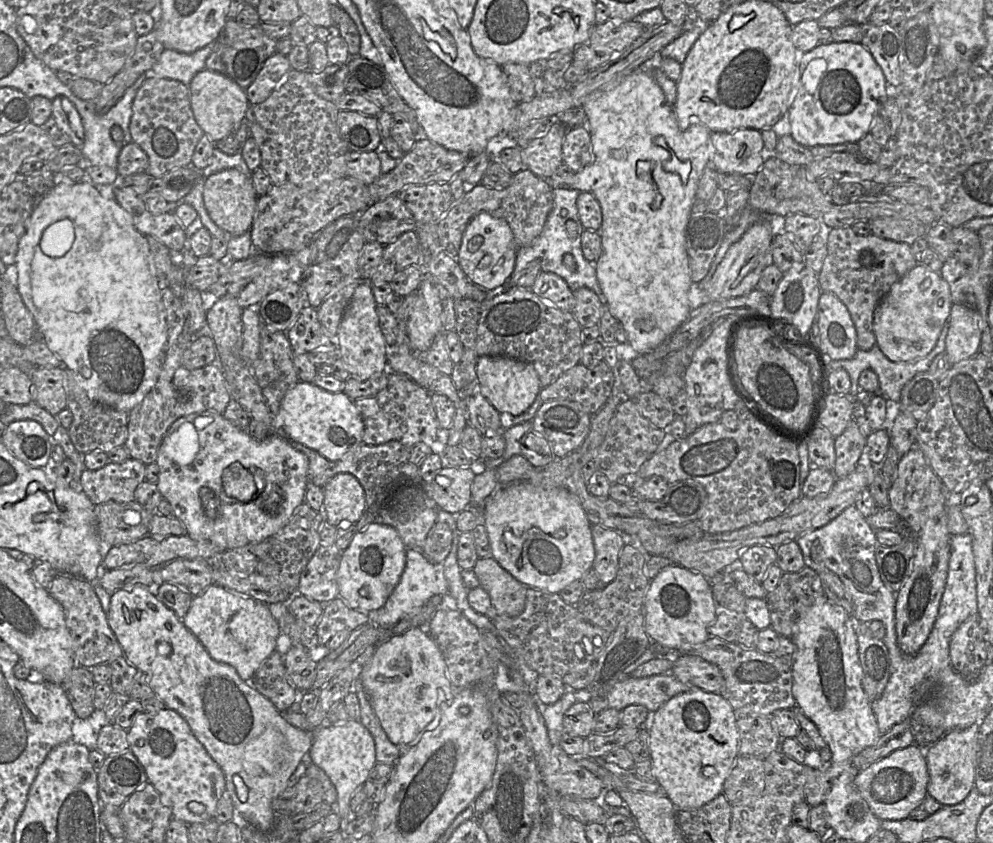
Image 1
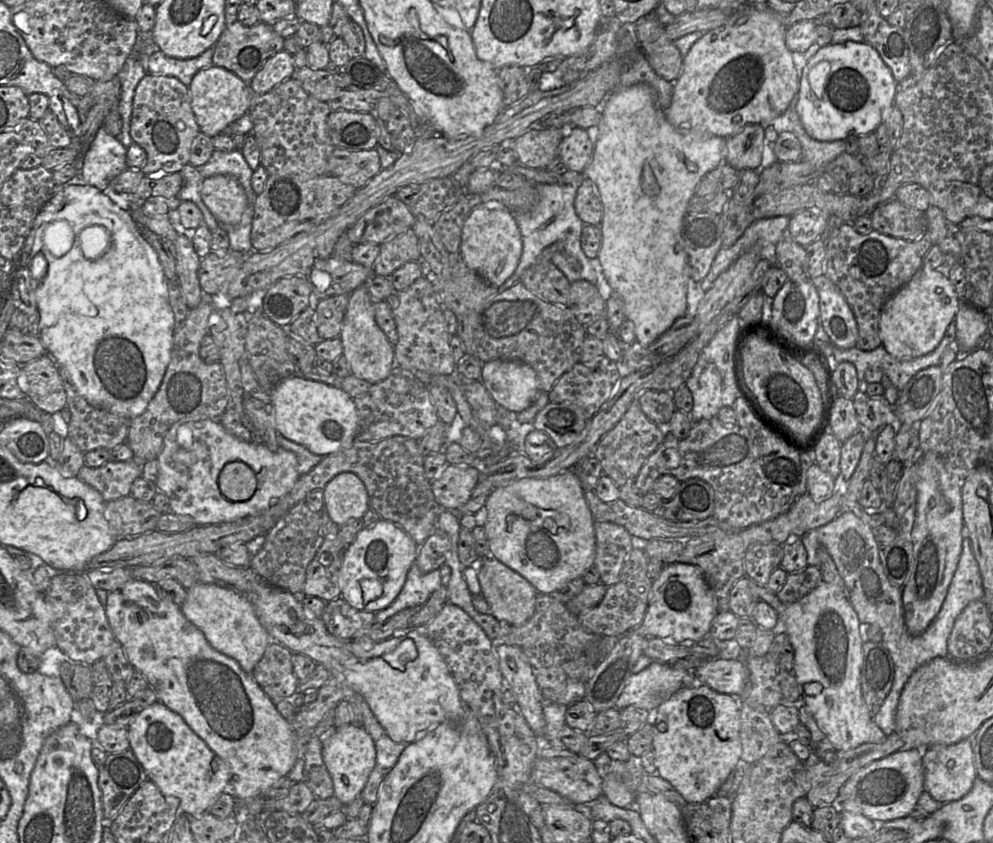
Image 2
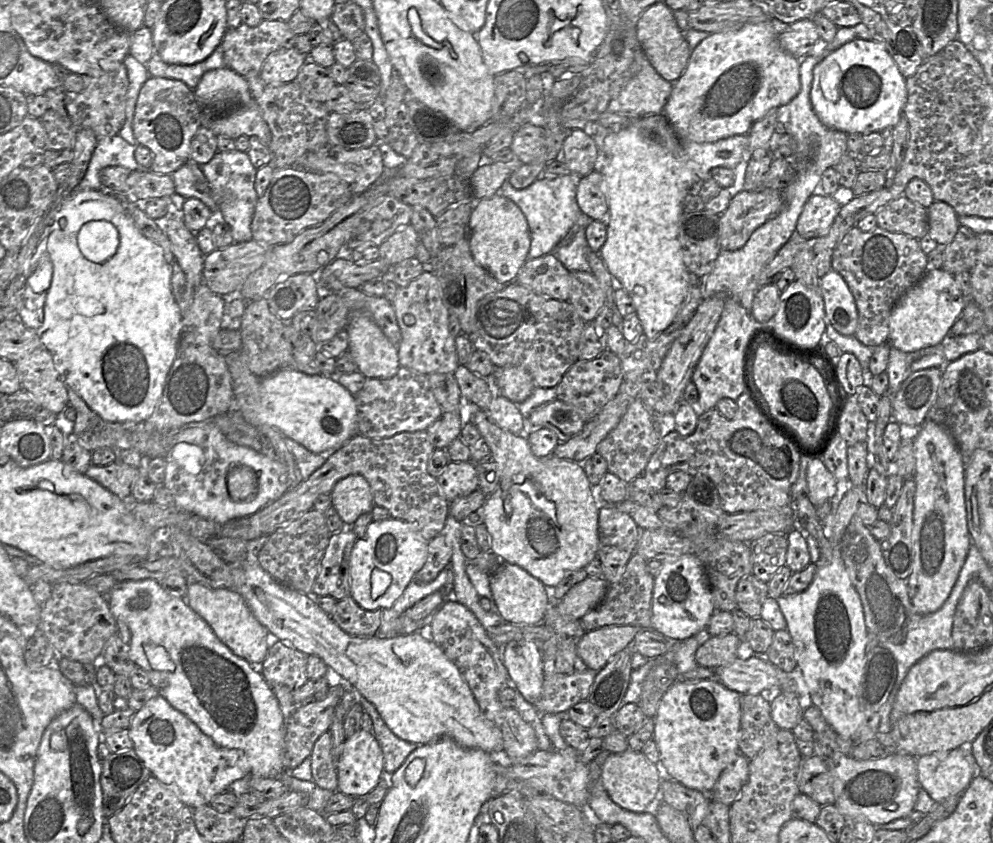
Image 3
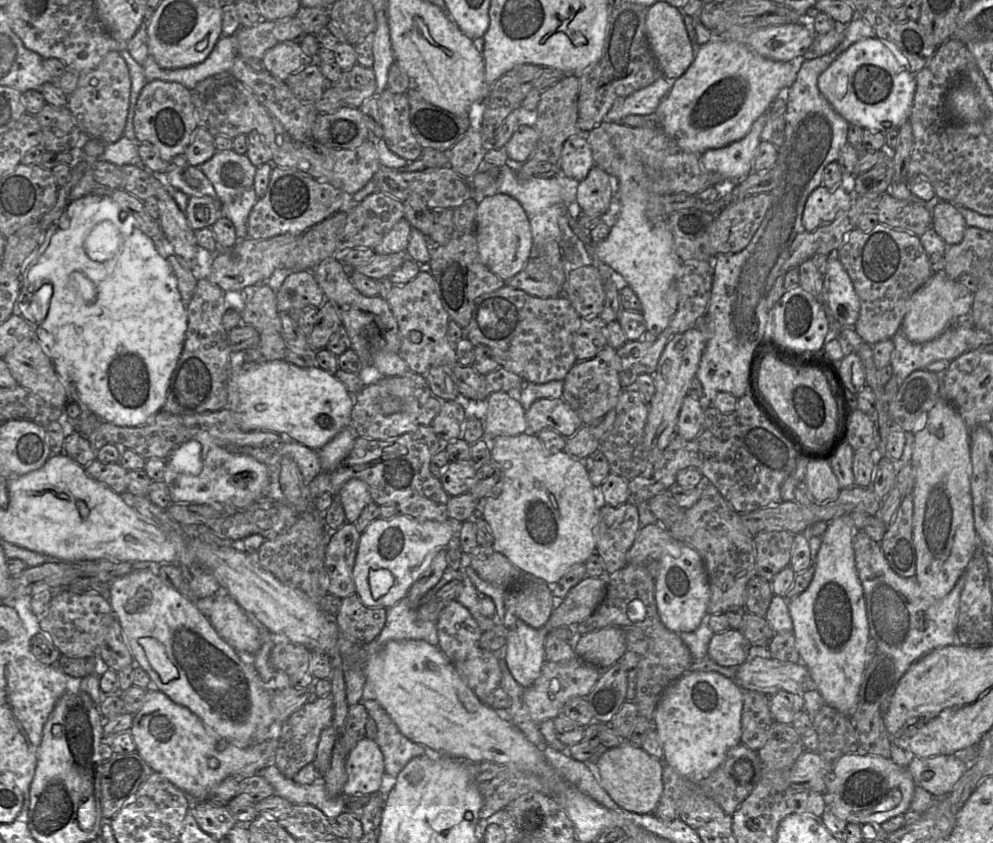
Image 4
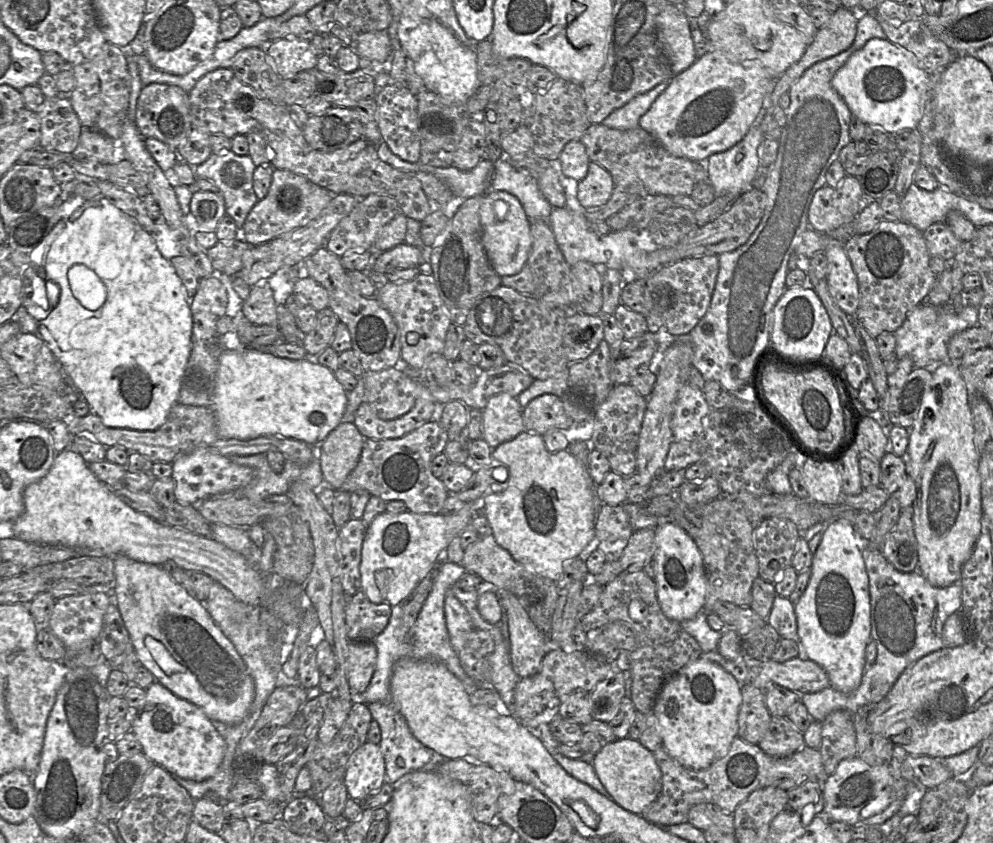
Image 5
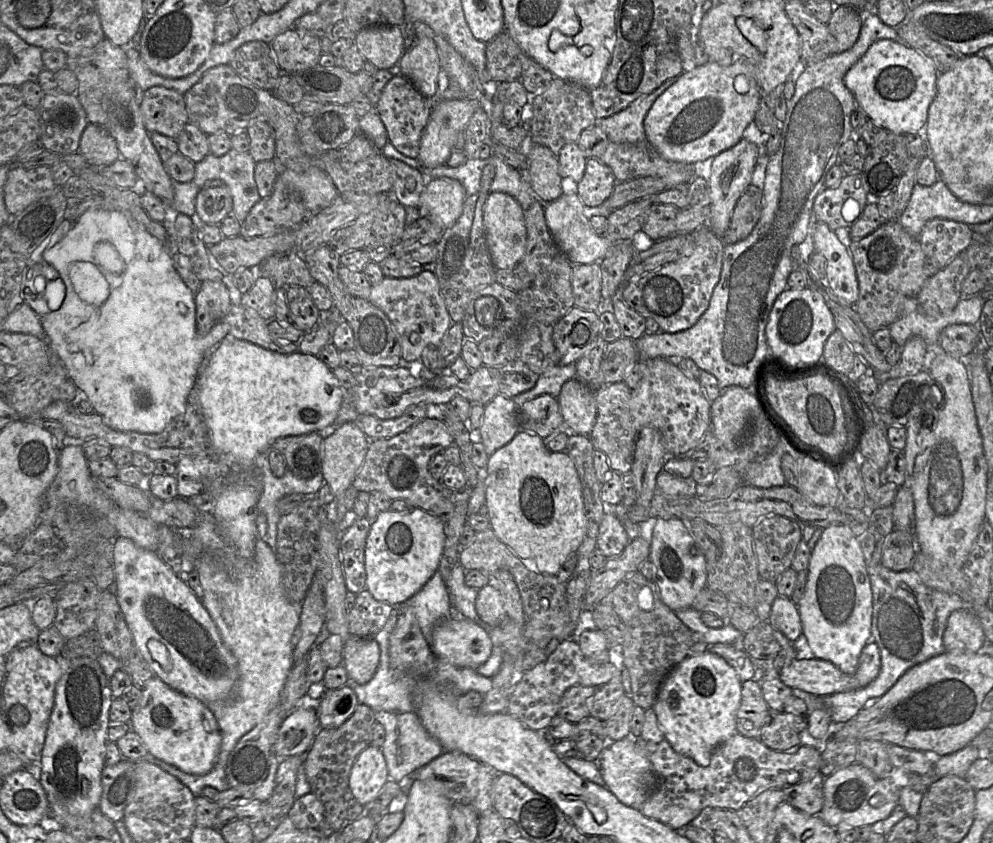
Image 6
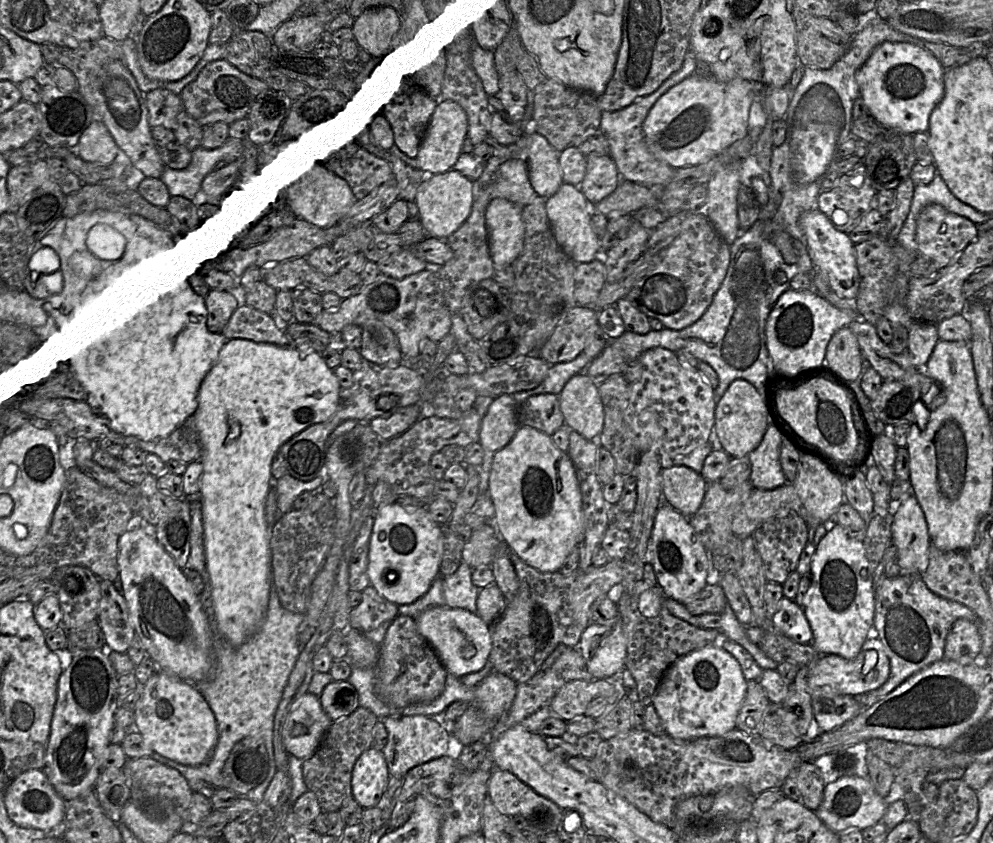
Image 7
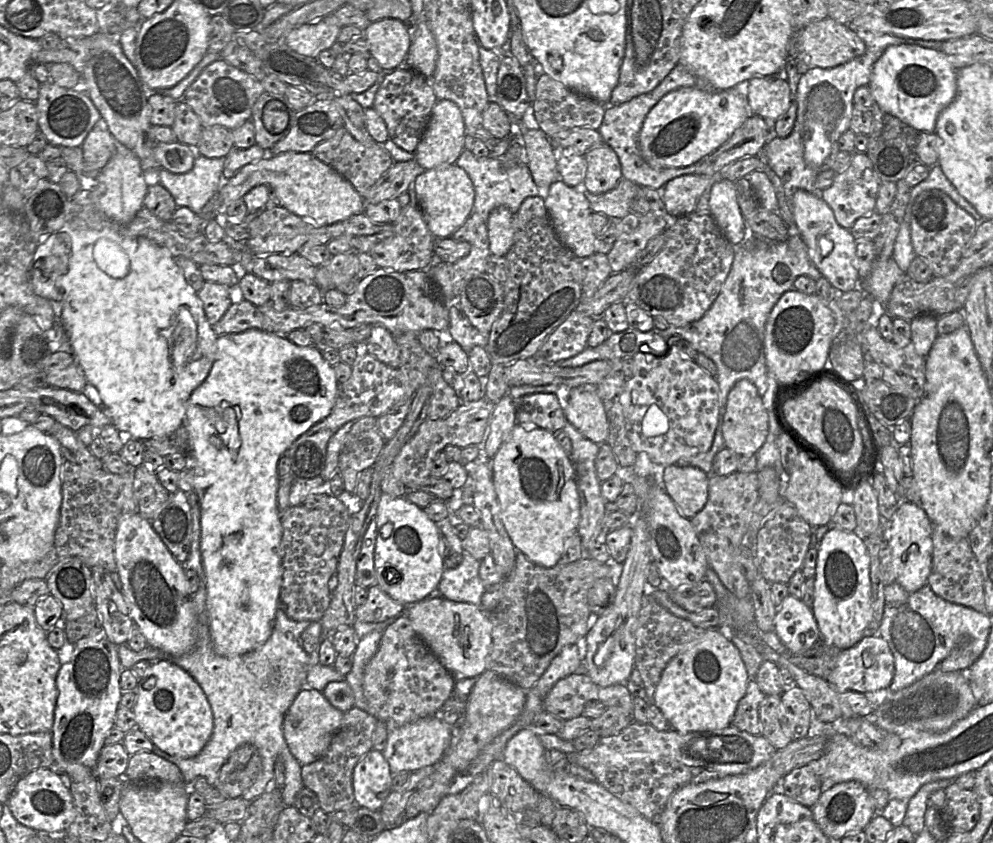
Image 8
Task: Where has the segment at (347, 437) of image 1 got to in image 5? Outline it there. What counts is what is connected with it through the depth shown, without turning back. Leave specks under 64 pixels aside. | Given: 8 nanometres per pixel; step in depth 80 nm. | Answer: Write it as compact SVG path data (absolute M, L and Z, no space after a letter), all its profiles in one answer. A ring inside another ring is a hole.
M255 348L224 350L218 369L210 408L215 414L217 432L225 439L248 440L259 436L285 436L319 446L335 429L345 412L347 392L327 367L307 358L291 360Z

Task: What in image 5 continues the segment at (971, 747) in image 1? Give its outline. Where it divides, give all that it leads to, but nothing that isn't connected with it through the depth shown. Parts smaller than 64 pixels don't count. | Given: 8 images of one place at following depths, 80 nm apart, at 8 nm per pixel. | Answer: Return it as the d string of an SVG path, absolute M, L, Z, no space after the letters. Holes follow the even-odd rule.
M907 754L904 762L912 768L914 775L927 790L935 788L954 777L942 763L942 759L936 759L927 755Z

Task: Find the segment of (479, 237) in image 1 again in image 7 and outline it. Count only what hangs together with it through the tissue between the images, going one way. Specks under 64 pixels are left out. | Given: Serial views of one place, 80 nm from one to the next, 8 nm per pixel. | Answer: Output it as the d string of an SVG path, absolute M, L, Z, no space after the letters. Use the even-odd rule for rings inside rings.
M494 198L487 205L488 245L495 266L512 264L523 250L522 208L504 198Z

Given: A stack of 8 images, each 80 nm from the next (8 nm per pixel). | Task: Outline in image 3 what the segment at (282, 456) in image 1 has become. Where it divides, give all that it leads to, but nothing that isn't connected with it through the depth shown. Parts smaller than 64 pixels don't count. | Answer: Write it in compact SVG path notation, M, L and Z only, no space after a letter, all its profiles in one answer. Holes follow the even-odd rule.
M211 421L192 422L182 426L172 439L172 447L165 457L165 478L162 485L172 494L175 506L193 515L223 525L255 514L290 490L287 468L282 462L229 441ZM236 465L252 468L258 477L257 491L244 501L234 501L227 490L227 473Z

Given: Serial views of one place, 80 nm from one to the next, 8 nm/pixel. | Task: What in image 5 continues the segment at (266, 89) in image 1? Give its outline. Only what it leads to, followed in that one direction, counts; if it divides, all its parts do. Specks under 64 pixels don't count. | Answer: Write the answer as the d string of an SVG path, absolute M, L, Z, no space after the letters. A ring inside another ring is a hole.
M286 37L272 41L265 49L282 79L316 68L318 57L308 40Z

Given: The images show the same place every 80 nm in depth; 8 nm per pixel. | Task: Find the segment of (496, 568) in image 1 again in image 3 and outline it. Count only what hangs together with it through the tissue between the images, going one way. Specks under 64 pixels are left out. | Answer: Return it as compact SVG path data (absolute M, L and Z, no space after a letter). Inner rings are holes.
M501 561L499 567L490 575L493 602L502 619L517 625L538 625L543 622L551 604L545 585L536 577L519 567Z

